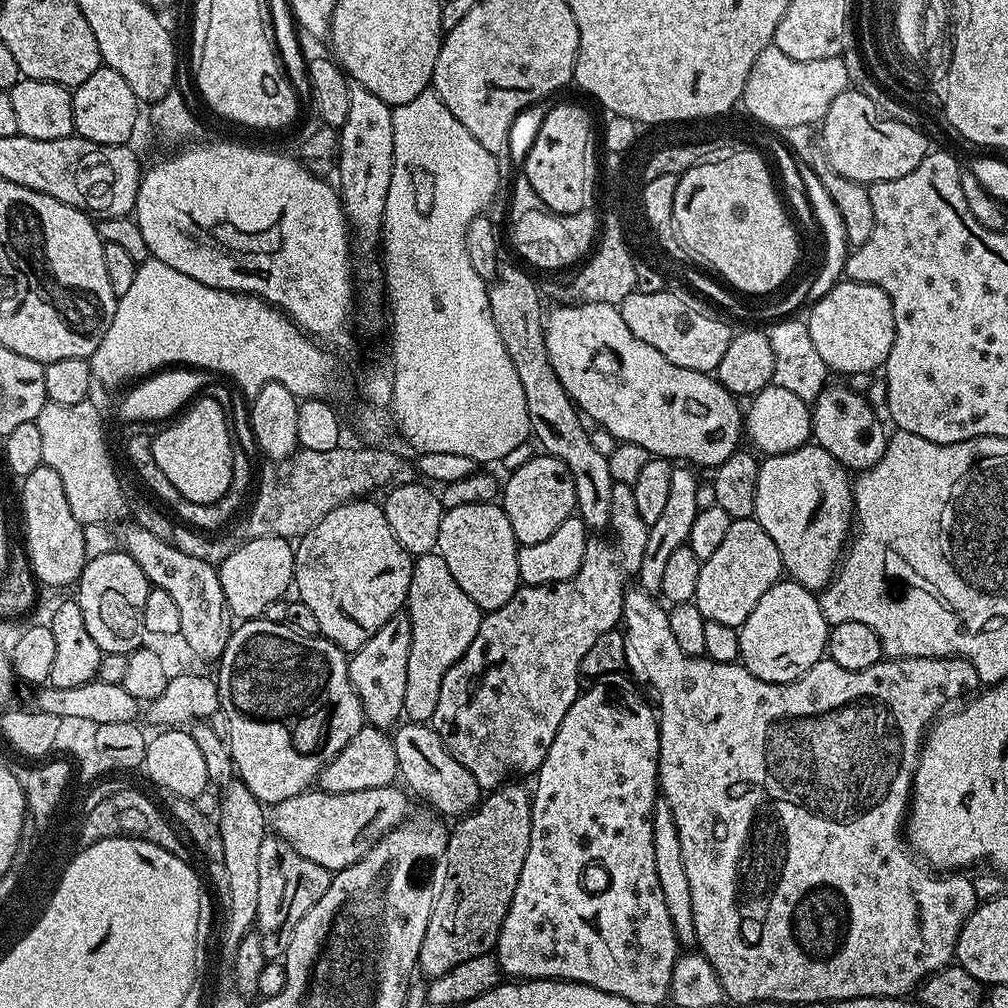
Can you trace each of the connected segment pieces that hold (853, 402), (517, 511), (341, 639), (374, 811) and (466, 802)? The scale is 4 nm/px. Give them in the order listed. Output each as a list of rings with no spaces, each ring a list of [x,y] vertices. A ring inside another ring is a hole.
[[[832,382],[810,404],[812,440],[822,450],[834,454],[834,458],[838,458],[838,462],[849,470],[872,468],[878,458],[882,458],[888,445],[886,431],[880,425],[875,410],[868,405],[868,399],[867,395],[850,390],[843,383]]]
[[[537,454],[507,475],[508,481],[502,484],[502,507],[506,518],[510,518],[510,530],[514,530],[517,545],[534,546],[534,542],[550,538],[550,534],[576,512],[574,474],[570,474],[566,462],[547,454]]]
[[[355,500],[346,506],[338,506],[338,510],[330,510],[318,526],[299,537],[294,551],[294,592],[300,595],[297,596],[299,603],[310,606],[318,621],[320,635],[343,648],[345,653],[357,652],[366,646],[366,642],[370,642],[390,618],[401,615],[407,605],[414,558],[400,545],[398,538],[394,538],[394,530],[390,530],[390,522],[386,522],[386,514],[379,503]]]
[[[389,786],[353,792],[309,790],[275,805],[270,812],[270,824],[275,835],[290,842],[298,854],[335,874],[357,864],[387,832],[409,819],[409,793],[398,789]]]
[[[401,723],[395,729],[392,741],[398,754],[399,779],[408,783],[406,788],[409,793],[417,792],[422,799],[429,800],[437,808],[435,809],[437,813],[445,812],[440,814],[445,817],[460,818],[480,803],[482,789],[478,786],[478,782],[474,782],[474,774],[470,774],[470,770],[466,770],[466,766],[462,766],[462,762],[458,762],[458,758],[450,754],[450,750],[446,750],[442,738],[436,733],[431,723]]]

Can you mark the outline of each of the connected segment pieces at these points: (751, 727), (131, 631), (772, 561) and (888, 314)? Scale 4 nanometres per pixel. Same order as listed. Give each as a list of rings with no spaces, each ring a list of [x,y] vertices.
[[[639,586],[629,587],[624,593],[622,631],[626,642],[627,671],[641,685],[649,684],[656,691],[657,698],[660,699],[660,704],[658,703],[658,719],[660,721],[660,774],[658,788],[662,793],[662,798],[667,801],[670,810],[674,814],[674,822],[678,825],[678,838],[682,841],[682,858],[686,861],[686,874],[690,881],[690,899],[694,901],[694,930],[696,931],[698,951],[708,959],[710,966],[714,966],[714,970],[724,987],[725,997],[729,1001],[733,1000],[736,1004],[748,1004],[748,1006],[755,1006],[759,1000],[772,1000],[777,1006],[784,1006],[784,1004],[810,1006],[814,1002],[870,998],[871,996],[899,996],[904,998],[909,994],[915,993],[920,985],[938,970],[949,967],[956,955],[958,934],[962,930],[965,920],[976,909],[978,903],[974,894],[974,886],[967,875],[941,874],[939,871],[933,870],[917,853],[912,851],[906,839],[906,817],[912,799],[912,779],[916,777],[916,768],[920,765],[920,750],[924,747],[924,737],[930,725],[949,707],[949,705],[947,706],[948,700],[963,694],[964,687],[967,684],[976,686],[981,683],[978,678],[978,670],[974,670],[974,666],[970,661],[964,659],[963,656],[955,654],[935,656],[934,658],[902,658],[901,660],[882,658],[874,666],[866,666],[866,670],[845,670],[842,666],[838,666],[838,662],[825,658],[814,666],[810,666],[810,670],[806,674],[802,674],[794,682],[789,684],[768,684],[762,678],[750,674],[750,670],[746,670],[743,664],[739,662],[727,664],[726,662],[714,662],[705,655],[691,656],[686,654],[682,650],[682,646],[678,646],[678,641],[674,639],[674,633],[670,630],[668,608],[653,593],[645,592]]]
[[[115,550],[102,554],[96,559],[89,559],[80,575],[79,588],[78,602],[82,606],[82,618],[86,618],[86,627],[90,629],[90,635],[96,639],[101,650],[127,653],[145,643],[146,633],[142,622],[142,610],[146,595],[146,581],[142,574],[142,566],[138,566],[138,562],[134,562],[132,556],[123,550]]]
[[[754,518],[733,520],[722,546],[700,565],[698,590],[694,603],[710,622],[722,622],[722,626],[739,629],[750,618],[750,610],[758,606],[758,598],[770,590],[784,572],[784,563],[778,554],[778,546],[770,534]]]
[[[844,278],[822,299],[811,305],[812,313],[806,316],[810,338],[826,366],[833,373],[841,372],[844,378],[863,372],[875,373],[888,360],[890,346],[894,346],[894,310],[888,295],[873,284],[859,284]]]

